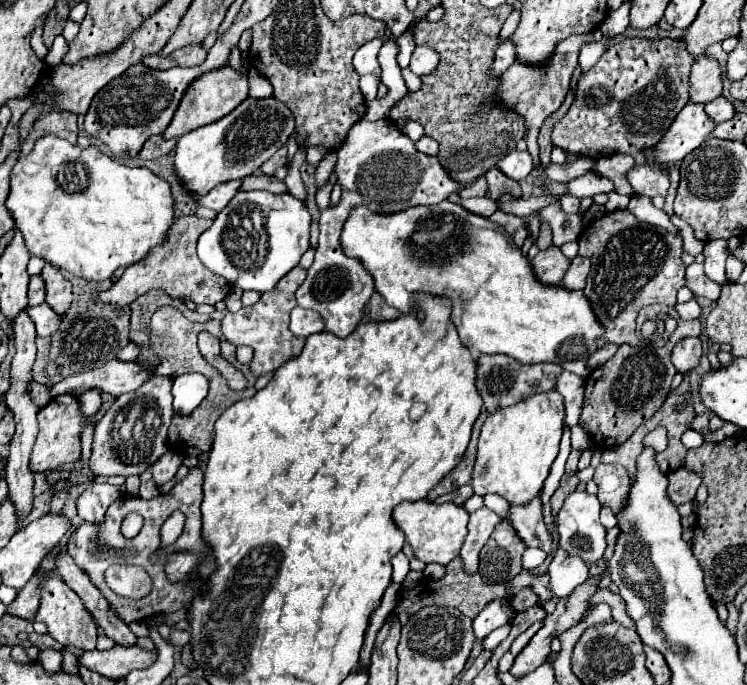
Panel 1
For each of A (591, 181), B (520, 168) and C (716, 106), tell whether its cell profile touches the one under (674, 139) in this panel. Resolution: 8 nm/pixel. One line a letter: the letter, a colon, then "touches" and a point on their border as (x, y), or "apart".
A: apart
B: apart
C: touches (708, 115)

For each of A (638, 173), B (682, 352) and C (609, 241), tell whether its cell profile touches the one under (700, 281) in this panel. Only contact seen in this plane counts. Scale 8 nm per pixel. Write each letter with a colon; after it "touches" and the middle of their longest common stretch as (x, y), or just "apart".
A: apart
B: apart
C: touches (684, 275)

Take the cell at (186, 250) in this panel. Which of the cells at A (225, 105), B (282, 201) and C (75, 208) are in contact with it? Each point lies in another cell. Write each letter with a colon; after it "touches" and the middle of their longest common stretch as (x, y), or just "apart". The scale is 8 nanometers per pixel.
A: apart
B: touches (203, 264)
C: touches (154, 247)

